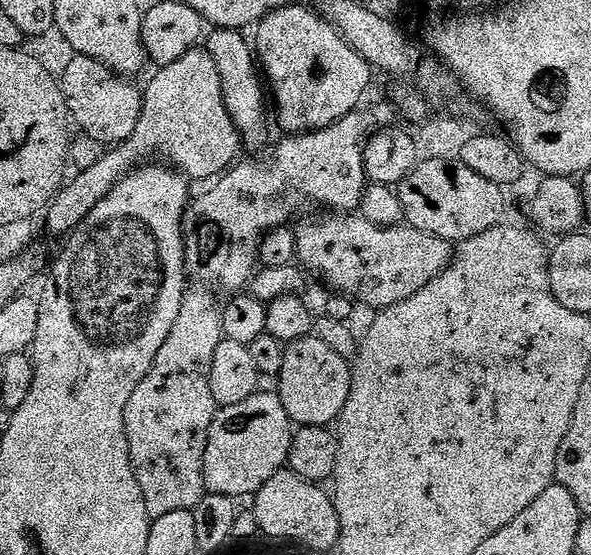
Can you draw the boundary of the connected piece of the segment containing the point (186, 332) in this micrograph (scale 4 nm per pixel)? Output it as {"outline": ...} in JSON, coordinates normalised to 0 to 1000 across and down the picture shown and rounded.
{"outline":[[[327,512],[315,521],[306,560],[303,569],[296,569],[296,584],[289,591],[289,605],[283,605],[276,627],[269,627],[262,656],[255,656],[255,670],[242,677],[212,737],[212,777],[222,836],[254,935],[283,930],[283,923],[327,921],[330,908],[337,908],[350,886],[343,865],[343,822],[350,786],[357,778],[357,757],[371,737],[364,714],[357,714],[357,649],[364,649],[364,627],[371,627],[377,607],[371,544],[360,539],[359,528],[362,524],[347,512]]]}

